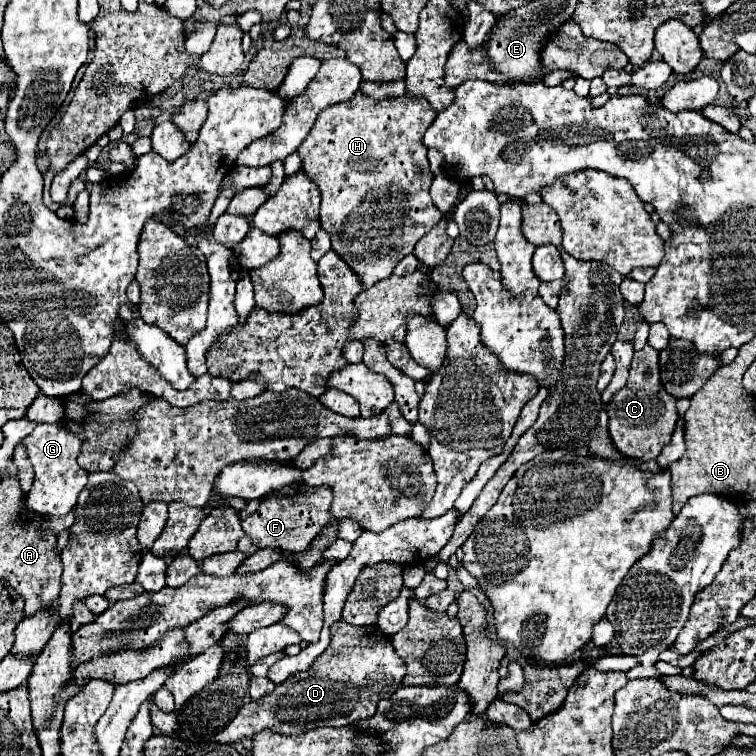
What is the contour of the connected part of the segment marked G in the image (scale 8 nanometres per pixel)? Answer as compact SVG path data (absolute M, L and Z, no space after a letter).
M62 422L38 424L32 434L24 438L24 446L28 448L28 456L36 472L31 495L27 497L26 504L43 516L66 516L76 506L76 498L88 480L88 472L82 470L76 462L82 448L80 438L72 436L72 432L68 432Z

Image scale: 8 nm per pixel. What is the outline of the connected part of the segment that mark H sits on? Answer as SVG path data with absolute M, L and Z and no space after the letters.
M358 90L352 100L324 108L298 148L302 170L318 184L322 192L322 230L334 238L332 250L352 268L352 272L356 272L358 280L362 282L362 290L368 290L372 284L388 278L394 266L414 250L416 242L444 218L430 198L434 174L430 172L426 158L428 148L422 144L422 136L434 118L436 110L422 96L416 98L404 94L374 102L370 96Z

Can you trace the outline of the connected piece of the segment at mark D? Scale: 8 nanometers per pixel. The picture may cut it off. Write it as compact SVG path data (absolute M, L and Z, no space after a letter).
M336 622L332 624L330 646L318 656L310 670L290 676L262 700L244 706L222 732L212 736L212 740L234 744L242 738L252 738L264 728L294 736L320 726L348 726L374 716L378 702L390 698L392 692L402 686L404 676L404 660L396 654L390 638L378 626Z

